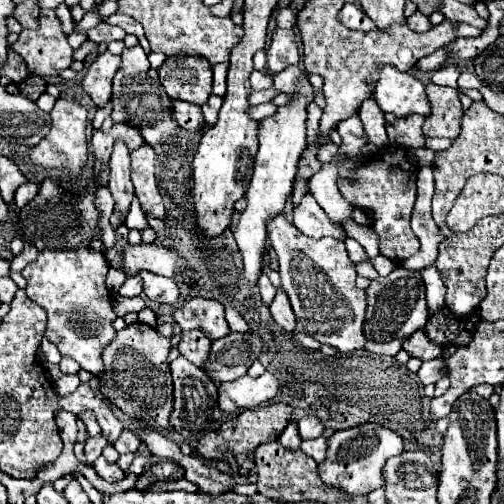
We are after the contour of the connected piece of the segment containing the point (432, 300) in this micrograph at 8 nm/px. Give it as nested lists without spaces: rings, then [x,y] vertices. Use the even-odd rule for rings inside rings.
[[[435,264],[423,268],[421,276],[423,276],[425,288],[427,288],[427,308],[431,314],[435,314],[437,310],[441,310],[445,306],[445,284],[443,284]]]

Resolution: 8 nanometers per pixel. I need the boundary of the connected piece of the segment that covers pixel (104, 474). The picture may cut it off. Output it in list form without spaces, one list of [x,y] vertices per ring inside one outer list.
[[[99,456],[99,458],[93,462],[93,468],[95,468],[95,472],[97,472],[103,480],[107,480],[107,482],[111,482],[111,484],[125,478],[125,472],[123,472],[117,464],[109,464],[103,456]]]

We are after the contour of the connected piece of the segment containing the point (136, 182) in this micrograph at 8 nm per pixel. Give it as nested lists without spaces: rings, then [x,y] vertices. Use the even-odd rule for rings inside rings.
[[[143,144],[141,148],[131,152],[131,182],[135,186],[135,194],[141,200],[141,208],[143,212],[153,214],[155,218],[163,218],[165,206],[157,188],[155,164],[157,154],[149,144]]]

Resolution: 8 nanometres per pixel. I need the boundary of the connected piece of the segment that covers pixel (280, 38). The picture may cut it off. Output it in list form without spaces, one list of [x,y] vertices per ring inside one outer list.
[[[277,28],[267,50],[267,74],[273,76],[291,64],[299,64],[299,48],[293,30]]]

